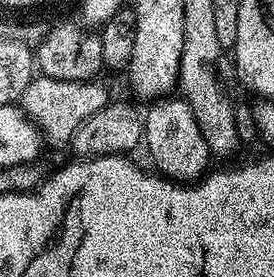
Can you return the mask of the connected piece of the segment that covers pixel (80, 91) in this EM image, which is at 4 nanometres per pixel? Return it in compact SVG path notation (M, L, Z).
M38 74L20 95L19 106L31 120L32 126L41 132L46 144L68 144L79 125L87 121L87 117L99 113L99 109L111 102L108 89L97 82L96 78L61 81L55 77Z

